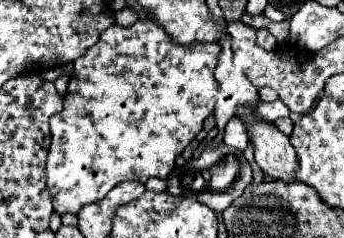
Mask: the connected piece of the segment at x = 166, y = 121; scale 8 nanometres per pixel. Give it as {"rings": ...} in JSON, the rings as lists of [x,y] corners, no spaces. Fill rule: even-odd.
{"rings":[[[139,19],[133,27],[125,29],[119,25],[113,25],[109,29],[105,29],[105,33],[101,33],[99,41],[87,49],[87,53],[83,57],[79,57],[73,65],[73,75],[69,79],[69,87],[67,87],[67,95],[63,97],[63,111],[59,115],[53,115],[49,119],[51,125],[51,147],[49,147],[49,157],[47,157],[47,189],[53,197],[53,209],[59,215],[65,213],[79,213],[83,205],[101,201],[115,185],[119,185],[121,181],[139,181],[145,183],[149,177],[159,177],[159,179],[167,179],[169,171],[175,165],[175,157],[191,143],[191,139],[195,139],[195,135],[203,129],[203,121],[205,117],[209,117],[213,113],[215,107],[215,93],[219,89],[219,83],[213,77],[215,65],[217,65],[217,55],[219,55],[219,45],[217,43],[195,43],[191,47],[181,47],[175,45],[169,35],[155,25],[151,19]]]}

